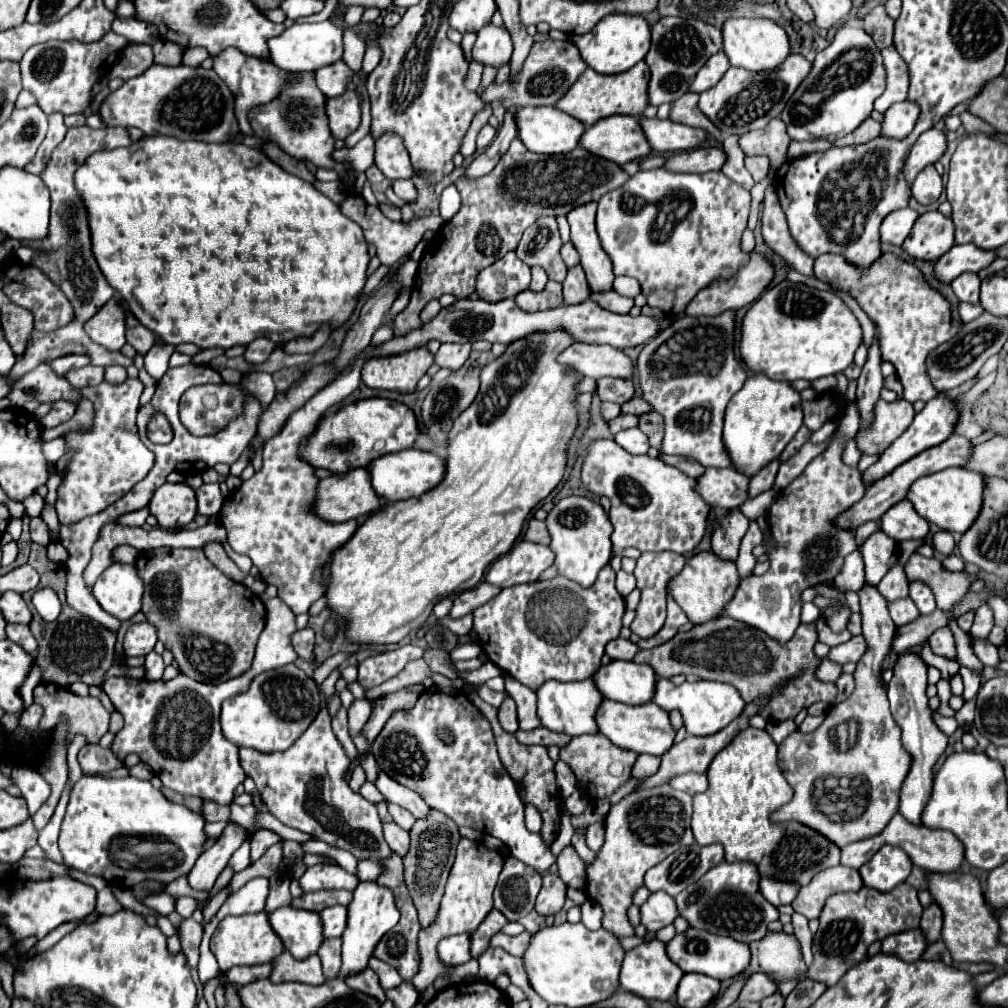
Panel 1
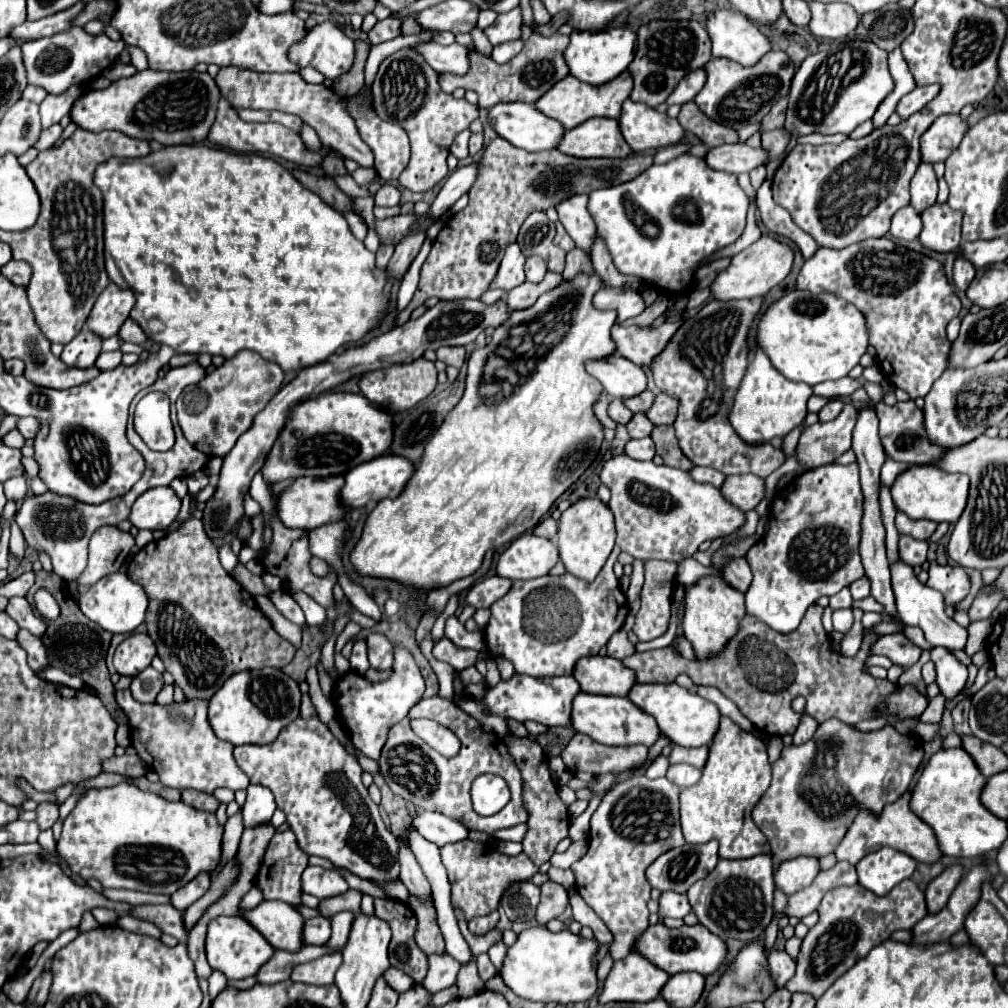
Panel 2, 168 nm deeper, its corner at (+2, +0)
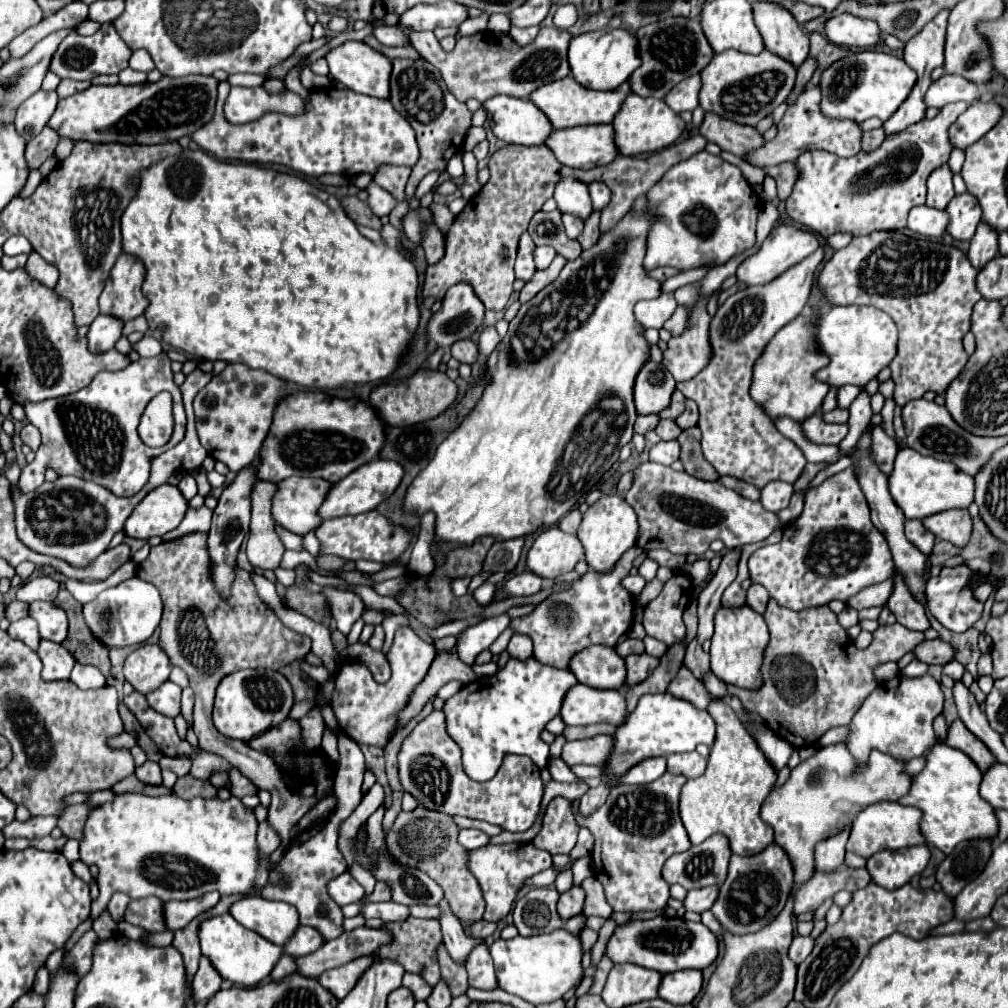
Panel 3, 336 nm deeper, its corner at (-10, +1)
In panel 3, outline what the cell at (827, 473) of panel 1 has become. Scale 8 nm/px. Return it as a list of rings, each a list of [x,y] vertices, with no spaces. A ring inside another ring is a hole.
[[[856,467],[824,479],[818,487],[810,487],[804,493],[802,515],[784,527],[782,541],[758,549],[748,567],[750,579],[764,583],[770,597],[792,611],[828,605],[832,599],[846,603],[860,589],[890,579],[894,573],[892,555],[884,535],[872,525]]]

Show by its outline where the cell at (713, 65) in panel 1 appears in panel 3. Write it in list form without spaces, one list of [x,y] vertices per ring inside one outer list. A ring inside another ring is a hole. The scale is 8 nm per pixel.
[[[692,75],[692,77],[684,79],[680,85],[676,85],[676,89],[672,89],[672,93],[668,93],[666,103],[668,103],[668,107],[672,107],[676,113],[694,111],[694,109],[698,107],[700,89],[702,89],[702,79],[700,79],[700,75]]]

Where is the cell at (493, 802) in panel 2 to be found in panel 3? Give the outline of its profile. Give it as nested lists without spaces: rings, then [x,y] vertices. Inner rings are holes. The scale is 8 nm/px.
[[[530,657],[528,661],[510,659],[496,675],[478,677],[450,697],[442,711],[446,713],[450,737],[462,749],[464,771],[468,777],[474,781],[492,779],[506,754],[525,755],[539,769],[547,767],[549,745],[540,738],[540,731],[550,719],[560,715],[564,697],[574,685],[578,685],[578,679],[572,671],[552,669]]]

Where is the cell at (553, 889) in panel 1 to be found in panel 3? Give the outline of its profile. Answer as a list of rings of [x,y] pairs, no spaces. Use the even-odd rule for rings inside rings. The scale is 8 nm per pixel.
[[[572,887],[564,893],[560,893],[558,899],[558,915],[562,921],[568,921],[570,917],[578,915],[584,905],[584,889],[582,887]]]

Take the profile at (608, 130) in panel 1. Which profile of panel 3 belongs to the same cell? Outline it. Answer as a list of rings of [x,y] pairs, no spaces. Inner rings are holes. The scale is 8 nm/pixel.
[[[584,125],[572,129],[556,129],[546,145],[556,153],[560,163],[576,169],[592,169],[608,165],[620,151],[614,141],[614,125]]]

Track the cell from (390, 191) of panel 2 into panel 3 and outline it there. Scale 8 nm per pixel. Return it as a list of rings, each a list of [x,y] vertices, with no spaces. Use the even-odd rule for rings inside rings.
[[[376,183],[368,185],[368,193],[370,193],[370,199],[368,199],[368,205],[370,209],[382,217],[382,215],[388,215],[394,207],[396,207],[396,197],[392,193],[388,193],[386,189],[380,189]]]

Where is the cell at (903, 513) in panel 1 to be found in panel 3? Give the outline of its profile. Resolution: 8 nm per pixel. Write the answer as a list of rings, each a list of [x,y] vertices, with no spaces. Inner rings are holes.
[[[950,509],[948,513],[926,517],[922,519],[922,525],[928,531],[932,531],[938,539],[950,541],[958,547],[964,547],[968,543],[972,531],[972,519],[968,511],[960,511],[960,509]]]

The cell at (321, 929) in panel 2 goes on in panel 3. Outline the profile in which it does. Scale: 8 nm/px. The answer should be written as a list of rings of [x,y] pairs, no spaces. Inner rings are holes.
[[[298,927],[298,931],[294,933],[294,937],[284,945],[284,953],[298,957],[298,955],[308,955],[316,949],[320,949],[324,945],[324,937],[318,933],[318,929],[314,927]]]

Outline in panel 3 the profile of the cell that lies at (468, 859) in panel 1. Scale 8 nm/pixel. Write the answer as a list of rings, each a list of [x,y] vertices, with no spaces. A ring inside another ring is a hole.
[[[488,843],[480,849],[468,851],[466,855],[468,855],[468,869],[476,877],[478,885],[482,889],[482,897],[486,901],[486,911],[484,911],[486,921],[504,919],[510,913],[518,891],[524,887],[524,881],[530,879],[532,875],[552,867],[552,855],[548,851],[536,849],[532,843],[518,845],[516,851],[508,851],[504,845]]]

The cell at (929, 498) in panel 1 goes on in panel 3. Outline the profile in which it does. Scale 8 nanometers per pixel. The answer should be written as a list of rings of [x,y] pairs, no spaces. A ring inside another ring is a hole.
[[[902,449],[896,455],[894,471],[890,475],[890,493],[906,519],[924,519],[948,509],[968,509],[974,501],[974,477],[956,469],[948,461],[924,457],[914,449]]]

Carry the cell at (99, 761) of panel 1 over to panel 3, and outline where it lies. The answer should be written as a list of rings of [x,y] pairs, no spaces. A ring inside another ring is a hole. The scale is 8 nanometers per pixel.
[[[146,761],[144,765],[136,767],[136,777],[144,783],[150,783],[150,785],[160,785],[162,783],[162,777],[160,777],[160,767],[158,763],[154,761]]]

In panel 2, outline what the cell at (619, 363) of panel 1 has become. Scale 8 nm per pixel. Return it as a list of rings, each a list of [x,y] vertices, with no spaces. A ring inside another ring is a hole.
[[[612,354],[604,360],[588,362],[586,370],[600,380],[600,384],[612,398],[634,398],[642,394],[648,384],[644,370],[618,354]]]

